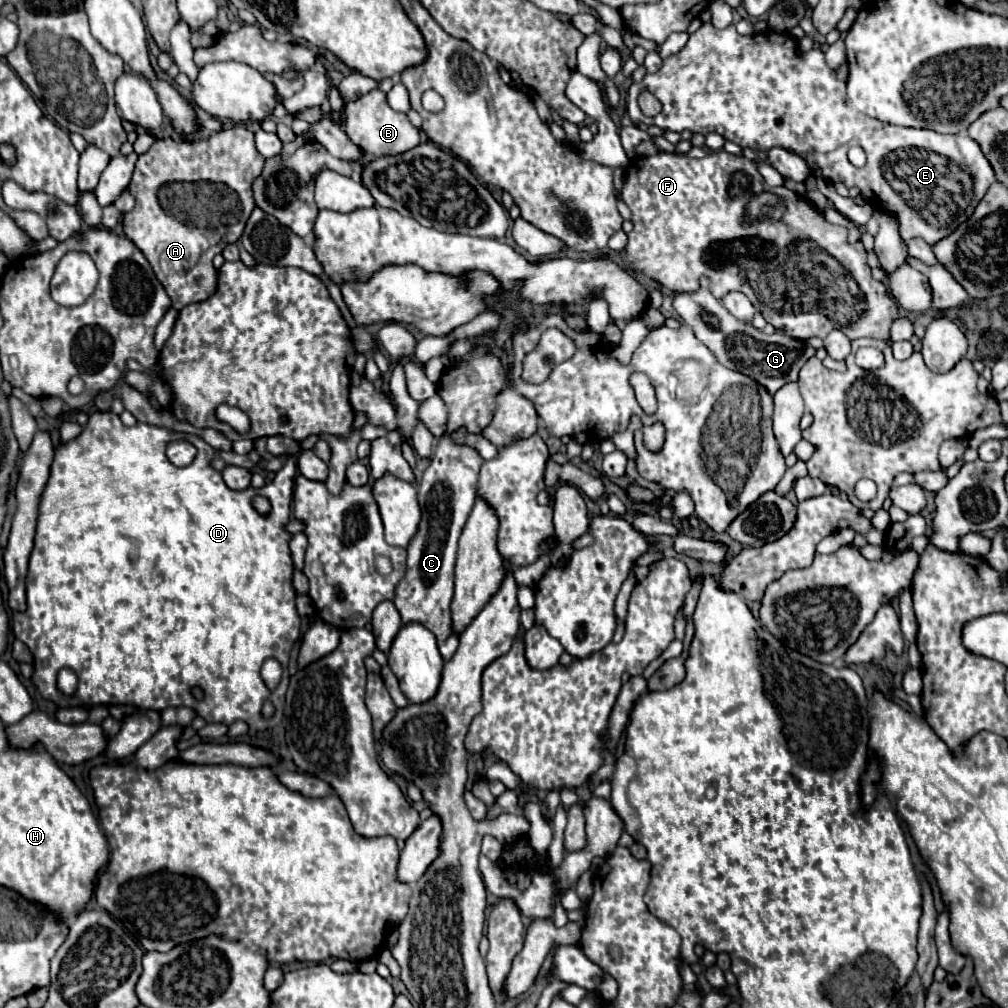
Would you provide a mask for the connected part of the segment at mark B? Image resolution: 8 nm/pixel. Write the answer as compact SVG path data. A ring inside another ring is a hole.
M377 89L369 91L359 101L347 103L345 105L345 113L347 113L347 121L343 123L345 133L349 135L349 139L357 147L361 147L371 157L399 155L399 153L405 153L407 149L413 149L421 141L419 139L419 131L411 125L407 115L399 113L399 111L393 111L387 105L387 101L385 101L385 93L381 93Z

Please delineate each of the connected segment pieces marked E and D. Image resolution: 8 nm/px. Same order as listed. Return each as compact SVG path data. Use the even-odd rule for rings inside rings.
M703 23L689 37L687 45L679 53L663 59L663 67L657 73L645 75L641 83L637 85L633 83L629 87L627 113L633 119L633 123L657 125L667 131L681 133L683 129L687 129L691 133L701 133L701 135L719 133L727 141L733 141L741 147L751 147L757 153L765 153L771 147L785 147L789 151L795 151L809 165L817 163L823 175L831 179L833 183L843 181L847 187L857 187L863 199L873 197L879 209L895 215L899 221L901 233L905 233L905 237L901 237L903 241L921 237L929 245L935 245L937 241L953 233L969 215L973 215L977 203L983 199L985 191L995 181L995 171L991 163L987 161L987 157L983 155L983 151L979 149L977 141L973 141L965 131L955 133L955 135L943 135L931 129L897 127L897 125L881 123L879 119L867 117L865 113L859 113L851 105L847 105L845 83L837 81L833 69L825 65L823 53L819 49L811 49L805 55L799 55L795 51L797 51L797 43L789 35L765 31L765 33L753 33L749 37L741 37L735 31L735 25L729 25L717 31L711 23ZM641 91L653 93L663 103L663 111L657 117L645 117L641 113L637 105L637 97ZM851 145L861 145L865 149L867 153L865 167L857 169L847 161L847 149Z
M97 411L97 413L93 413L93 415L89 417L87 427L81 431L81 435L79 435L75 441L69 441L67 445L59 445L59 449L55 451L55 461L53 461L53 465L51 465L51 477L49 477L49 481L47 481L47 487L45 487L45 491L43 491L43 495L41 495L41 505L39 505L35 547L33 547L31 557L29 557L29 573L27 573L27 609L21 611L21 613L13 613L13 633L15 633L17 639L21 639L21 641L31 649L31 653L33 653L33 657L35 657L35 663L33 663L33 665L35 665L35 671L33 671L31 681L37 685L37 689L41 691L43 697L51 699L51 701L57 703L57 705L135 705L135 707L153 709L153 711L163 711L163 709L167 709L167 707L183 707L183 705L185 705L185 707L193 707L193 711L195 711L199 717L203 717L205 721L225 723L225 725L231 725L231 723L235 723L235 721L245 721L245 723L249 725L249 735L251 735L251 737L253 737L257 731L267 731L267 729L273 729L273 727L277 727L277 725L281 723L281 719L283 719L283 697L285 697L285 691L287 691L287 685L289 685L289 673L287 673L289 651L291 651L293 643L295 643L295 641L299 639L299 635L301 635L301 617L299 617L297 605L295 605L297 593L295 593L295 589L293 589L293 585L291 585L291 577L293 577L293 571L295 571L295 567L293 567L293 557L291 557L291 549L289 549L291 533L285 531L285 525L287 525L289 515L291 515L291 493L293 493L293 481L295 481L295 471L297 471L297 457L299 457L299 453L287 457L285 465L277 471L277 475L275 475L275 479L273 479L271 483L263 485L261 489L247 487L247 489L243 489L243 491L233 491L233 489L229 489L229 487L225 485L225 481L221 479L221 473L215 471L215 469L209 465L213 457L215 457L215 451L213 451L201 437L197 437L197 435L175 433L175 431L171 431L171 429L157 427L157 425L147 425L147 423L137 423L135 427L125 427L125 425L121 423L119 415L115 415L115 413L111 413L111 411ZM175 439L191 441L191 443L197 447L197 457L195 457L195 461L193 461L191 465L187 465L187 467L175 467L175 465L169 463L169 459L165 457L165 443L175 441ZM257 495L263 495L263 497L269 499L271 511L269 511L267 515L257 513L257 509L253 507L253 499L255 499ZM269 657L277 659L277 661L281 663L281 667L283 667L281 683L279 683L273 691L267 689L267 685L263 683L263 679L261 679L261 675L259 675L261 665L263 665L265 659L269 659ZM63 667L69 667L71 671L75 671L75 675L77 675L77 679L79 679L79 685L77 685L77 691L75 691L75 701L69 701L69 697L65 697L63 693L59 693L57 687L55 687L57 673L59 673ZM193 685L197 685L197 687L201 687L201 689L205 691L205 699L203 699L203 701L195 701L195 699L193 699L193 695L191 695L191 687L193 687ZM267 699L271 699L271 703L275 705L275 715L273 715L271 719L263 719L263 717L261 717L261 705L263 705L263 701L267 701Z

